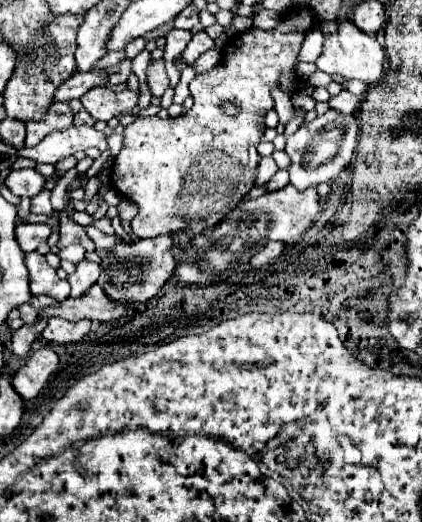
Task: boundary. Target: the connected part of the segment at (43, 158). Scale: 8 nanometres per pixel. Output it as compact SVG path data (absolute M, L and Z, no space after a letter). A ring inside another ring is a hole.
M84 124L58 134L48 134L38 146L22 148L18 154L36 162L56 164L58 160L76 152L84 152L88 148L100 148L104 152L104 148L108 148L108 144L104 144L104 138L104 132L98 132L94 126Z

